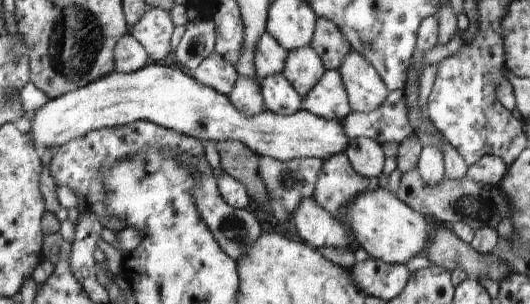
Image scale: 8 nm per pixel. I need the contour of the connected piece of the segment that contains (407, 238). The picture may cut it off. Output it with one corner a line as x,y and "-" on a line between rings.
387,188
363,192
353,198
345,217
345,225
354,233
360,247
363,247
371,258
388,264
405,266
409,259
423,254
432,241
433,229
425,220
425,216
409,207

